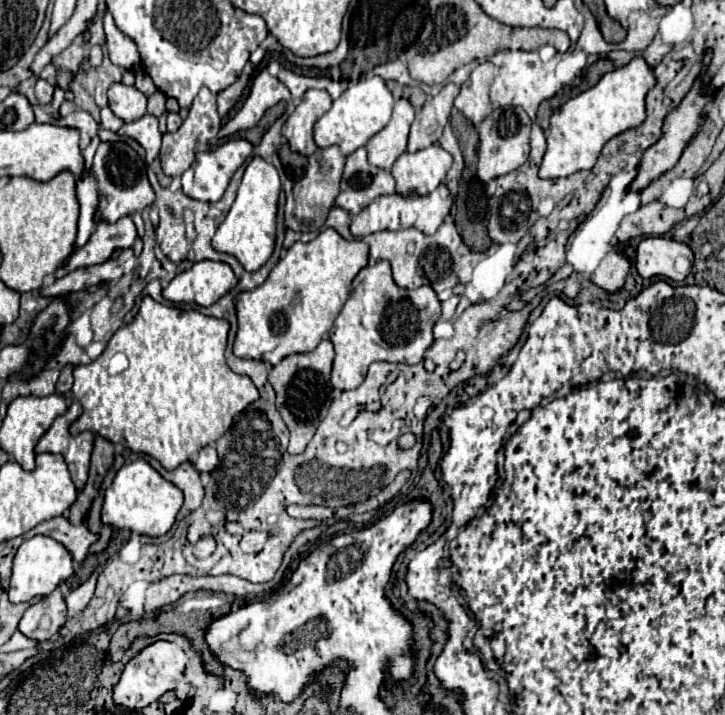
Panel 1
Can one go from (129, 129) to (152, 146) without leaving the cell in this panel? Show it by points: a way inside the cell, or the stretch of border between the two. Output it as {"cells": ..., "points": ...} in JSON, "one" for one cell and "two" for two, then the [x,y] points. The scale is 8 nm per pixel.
{"cells":"one","points":[[151,133]]}

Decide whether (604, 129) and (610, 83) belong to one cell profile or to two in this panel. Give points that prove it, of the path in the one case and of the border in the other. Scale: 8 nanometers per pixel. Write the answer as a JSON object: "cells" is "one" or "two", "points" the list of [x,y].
{"cells":"one","points":[[608,106]]}

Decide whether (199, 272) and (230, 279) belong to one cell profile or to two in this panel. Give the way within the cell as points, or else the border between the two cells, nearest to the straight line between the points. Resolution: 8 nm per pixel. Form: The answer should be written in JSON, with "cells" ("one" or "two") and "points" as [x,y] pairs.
{"cells":"one","points":[[214,275]]}

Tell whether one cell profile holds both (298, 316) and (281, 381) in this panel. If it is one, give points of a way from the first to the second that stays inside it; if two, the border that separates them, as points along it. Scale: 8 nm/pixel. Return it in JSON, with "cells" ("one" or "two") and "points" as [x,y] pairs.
{"cells":"two","points":[[271,366],[276,366],[288,355],[313,351],[323,338],[328,337]]}

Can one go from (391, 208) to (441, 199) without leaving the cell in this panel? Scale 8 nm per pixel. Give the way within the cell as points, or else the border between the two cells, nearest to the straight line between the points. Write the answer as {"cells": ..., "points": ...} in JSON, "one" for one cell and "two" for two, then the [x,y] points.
{"cells":"one","points":[[416,206]]}

